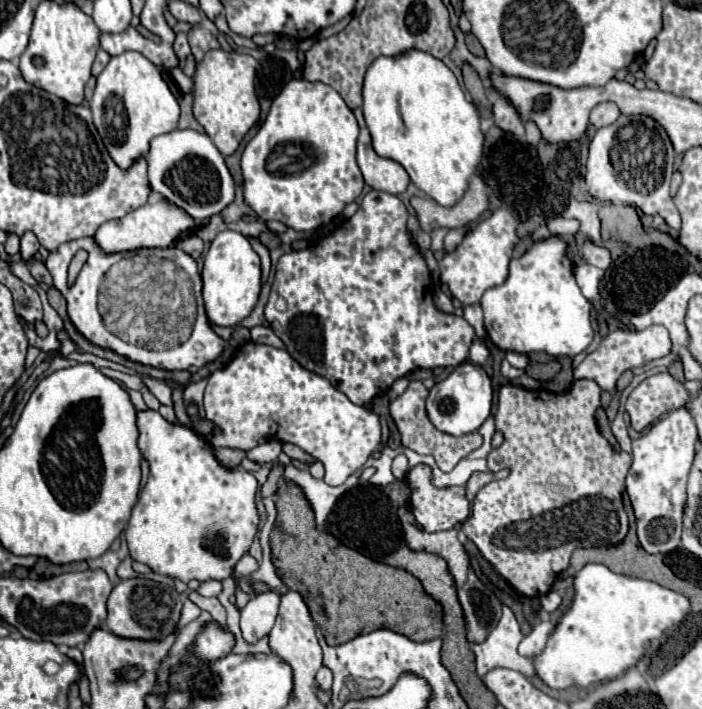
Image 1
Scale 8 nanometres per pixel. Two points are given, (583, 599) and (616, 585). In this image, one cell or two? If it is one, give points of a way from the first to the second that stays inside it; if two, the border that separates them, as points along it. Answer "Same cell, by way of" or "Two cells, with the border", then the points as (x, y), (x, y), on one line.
Same cell, by way of (583, 605), (603, 595)

